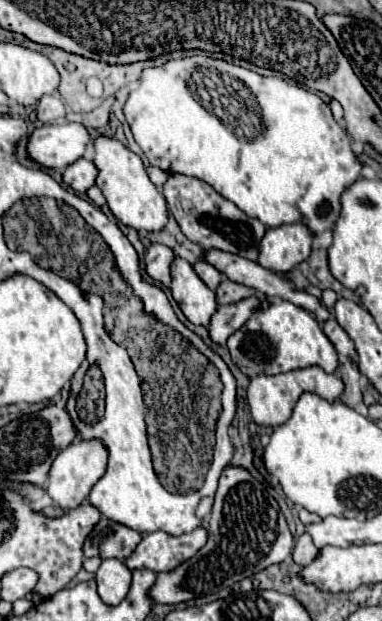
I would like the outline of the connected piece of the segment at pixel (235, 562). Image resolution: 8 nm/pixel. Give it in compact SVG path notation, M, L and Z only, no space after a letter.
M228 464L222 470L208 522L206 544L172 574L158 574L150 590L154 602L180 604L198 596L216 594L244 578L250 578L270 564L284 562L292 552L292 534L280 506L266 488L242 466Z

